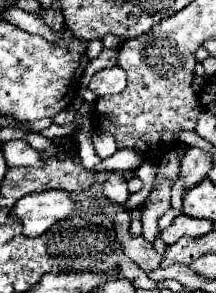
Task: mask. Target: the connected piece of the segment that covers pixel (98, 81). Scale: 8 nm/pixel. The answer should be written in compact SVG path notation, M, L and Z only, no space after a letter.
M119 66L105 68L97 74L93 74L89 82L89 90L95 92L97 96L107 96L107 94L119 94L127 86L127 74Z

